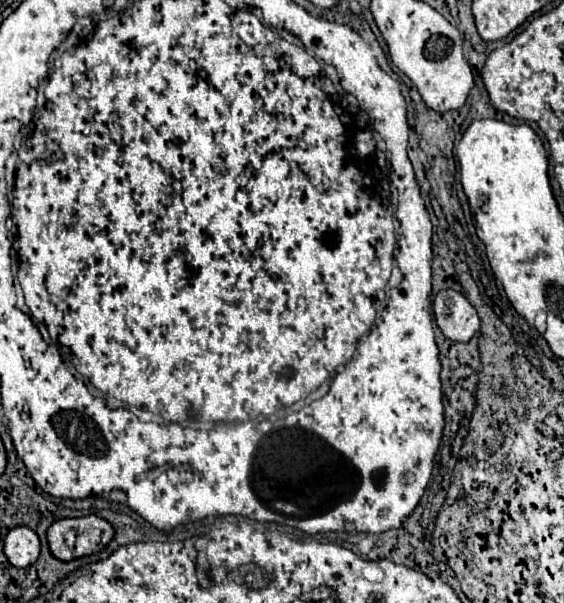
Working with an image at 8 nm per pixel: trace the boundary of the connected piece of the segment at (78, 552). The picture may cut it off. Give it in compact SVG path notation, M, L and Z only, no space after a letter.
M100 516L56 520L48 528L50 550L56 558L68 562L104 550L114 538L114 528Z

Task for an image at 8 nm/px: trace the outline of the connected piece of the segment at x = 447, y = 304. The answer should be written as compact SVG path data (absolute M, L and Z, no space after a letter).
M456 290L438 292L434 300L434 314L444 336L454 342L468 342L480 330L480 320L474 306L470 306L464 294Z

